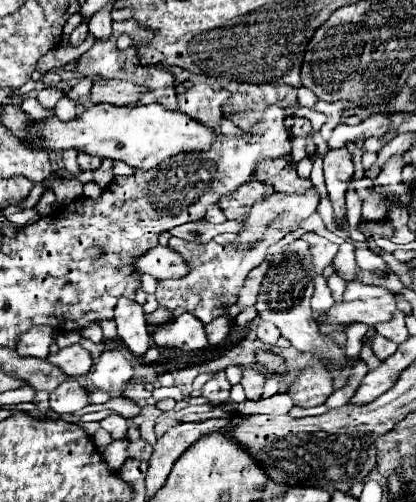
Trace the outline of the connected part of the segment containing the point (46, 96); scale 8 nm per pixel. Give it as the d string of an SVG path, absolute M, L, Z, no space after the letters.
M51 87L51 89L43 89L43 91L39 91L39 93L37 93L37 99L39 99L41 105L47 105L49 109L53 109L55 103L57 103L63 95L65 95L65 93L63 93L59 87Z

